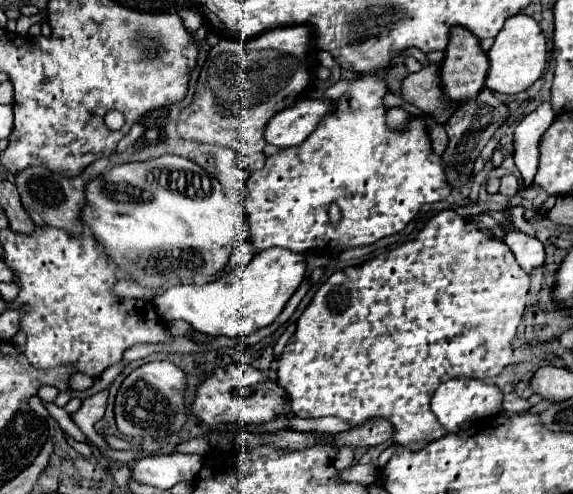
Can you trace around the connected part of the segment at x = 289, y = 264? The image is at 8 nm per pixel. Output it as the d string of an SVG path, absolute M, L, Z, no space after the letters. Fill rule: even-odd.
M269 248L265 252L259 252L247 268L235 270L233 276L223 276L223 278L209 282L209 284L203 284L203 286L197 286L197 284L171 286L161 296L153 298L153 306L157 308L157 312L161 314L161 318L165 322L185 320L201 334L209 334L209 336L249 336L249 334L269 326L281 314L287 300L293 296L293 292L303 282L305 270L307 270L307 262L305 262L303 254L297 254L297 252L291 252L291 250L285 250L285 248Z

